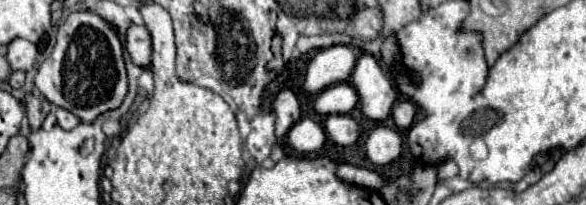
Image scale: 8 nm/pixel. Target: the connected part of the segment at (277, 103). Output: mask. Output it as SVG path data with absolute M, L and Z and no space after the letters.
M280 90L272 104L272 110L276 114L276 136L278 142L282 142L292 124L300 120L300 102L292 90Z

